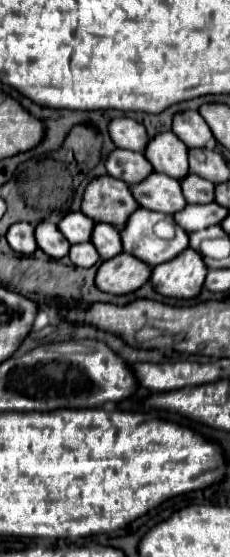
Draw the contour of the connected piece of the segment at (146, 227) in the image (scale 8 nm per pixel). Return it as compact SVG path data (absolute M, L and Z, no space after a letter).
M143 207L137 209L129 217L127 225L121 229L121 241L125 253L145 261L151 267L157 267L169 259L175 259L181 251L185 251L189 247L189 235L181 227L177 227L177 235L173 241L163 241L153 235L153 225L161 219L175 225L173 215L155 213Z

